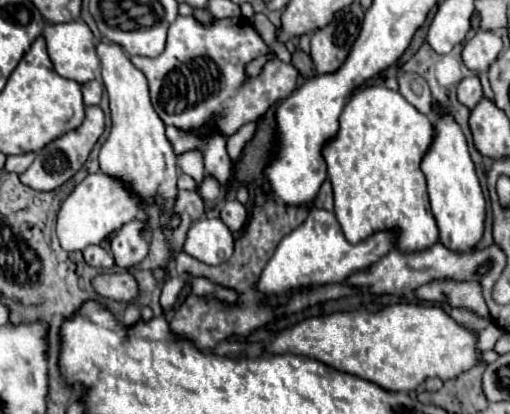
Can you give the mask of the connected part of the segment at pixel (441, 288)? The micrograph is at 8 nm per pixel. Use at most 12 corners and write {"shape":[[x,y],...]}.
{"shape":[[432,281],[416,291],[430,303],[492,319],[476,283]]}

